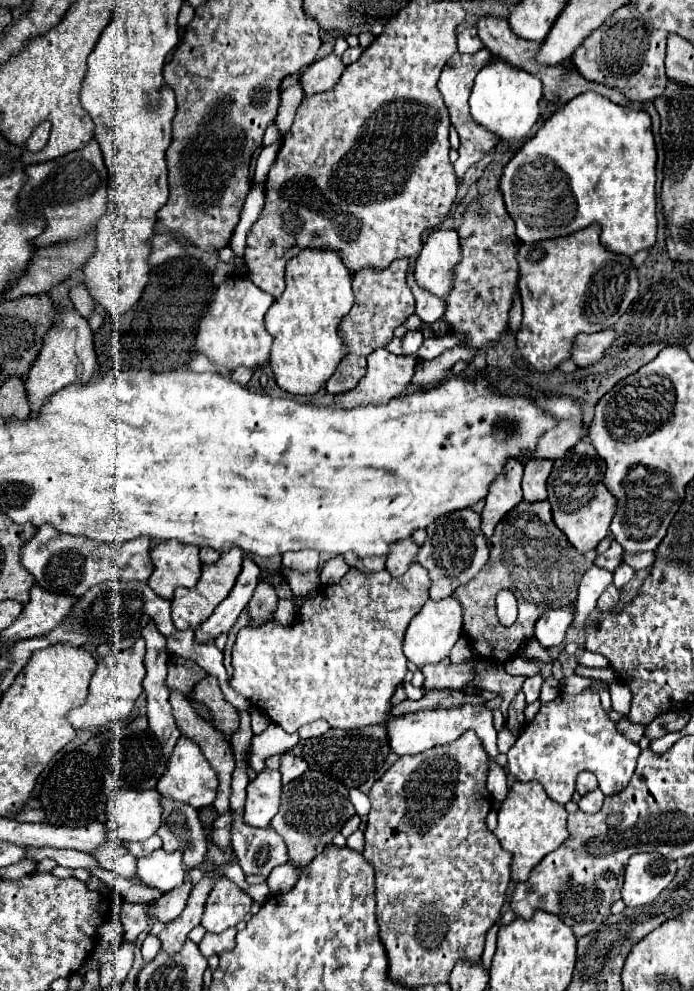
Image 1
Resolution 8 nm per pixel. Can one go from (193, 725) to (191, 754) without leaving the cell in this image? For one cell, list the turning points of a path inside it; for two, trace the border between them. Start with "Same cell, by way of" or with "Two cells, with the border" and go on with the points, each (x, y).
Two cells, with the border (182, 735), (188, 736), (201, 747), (203, 754), (217, 771), (219, 787), (214, 806)

